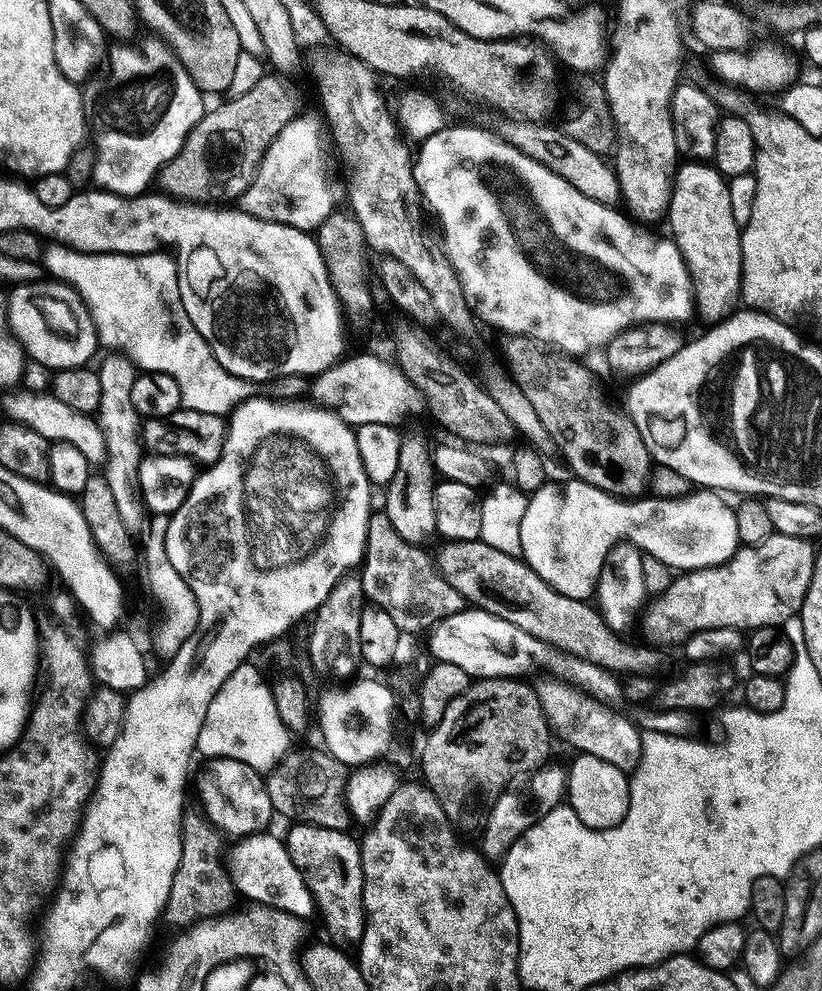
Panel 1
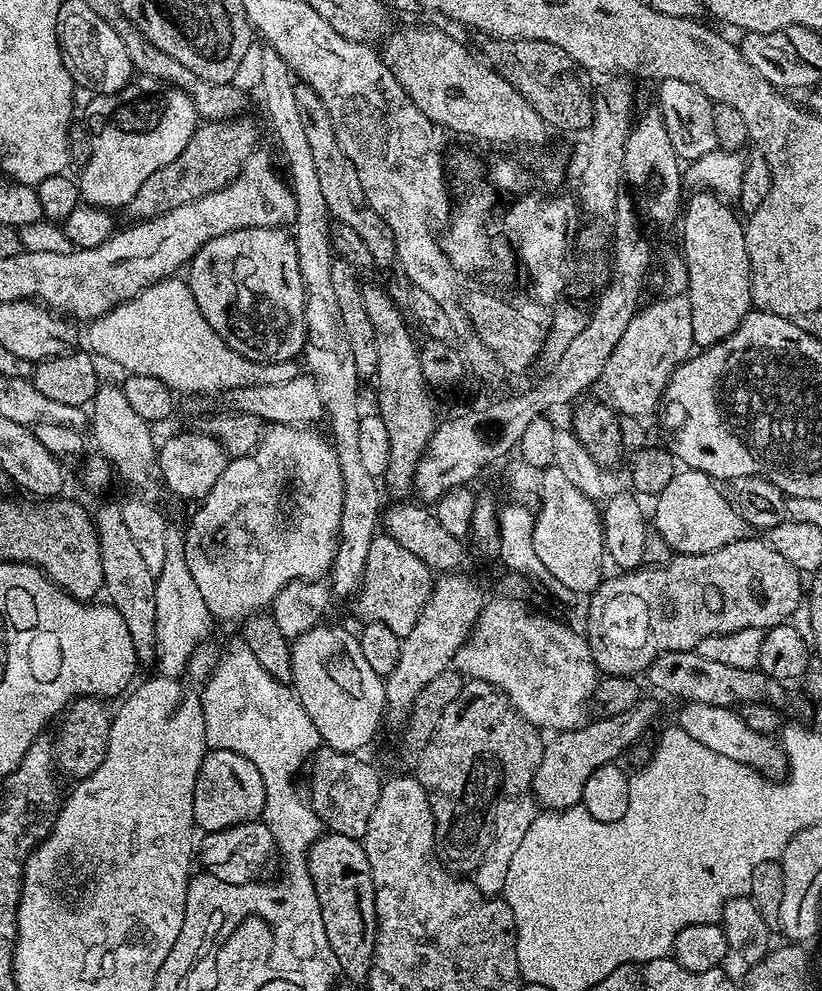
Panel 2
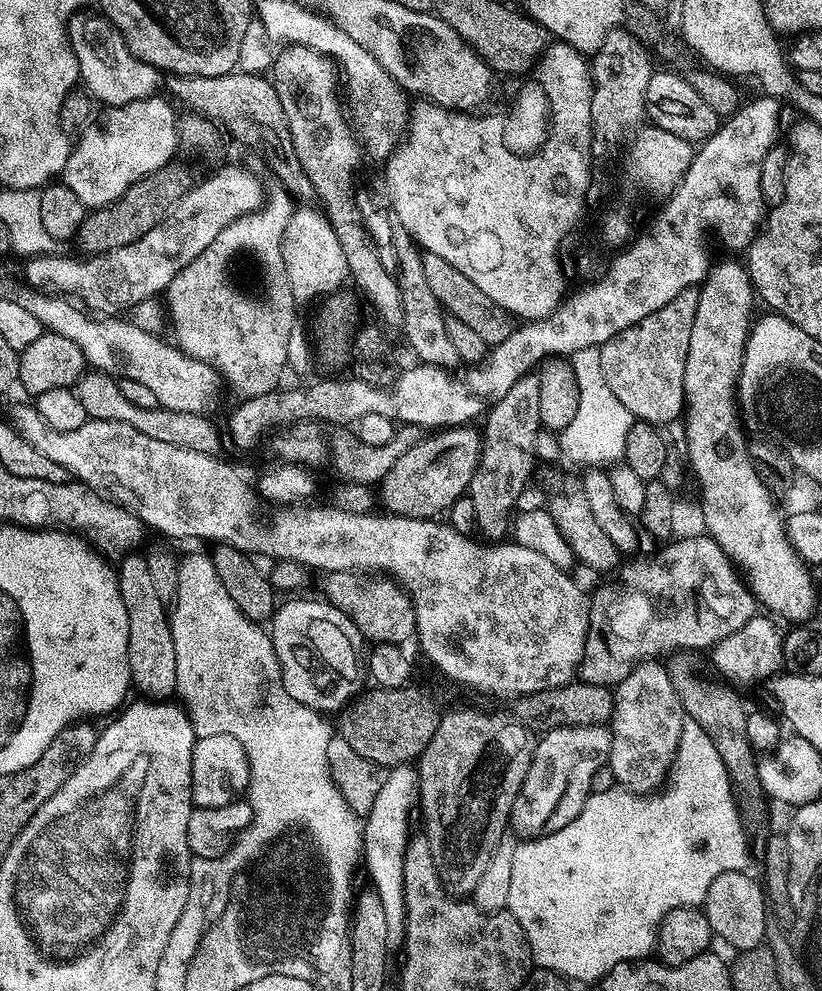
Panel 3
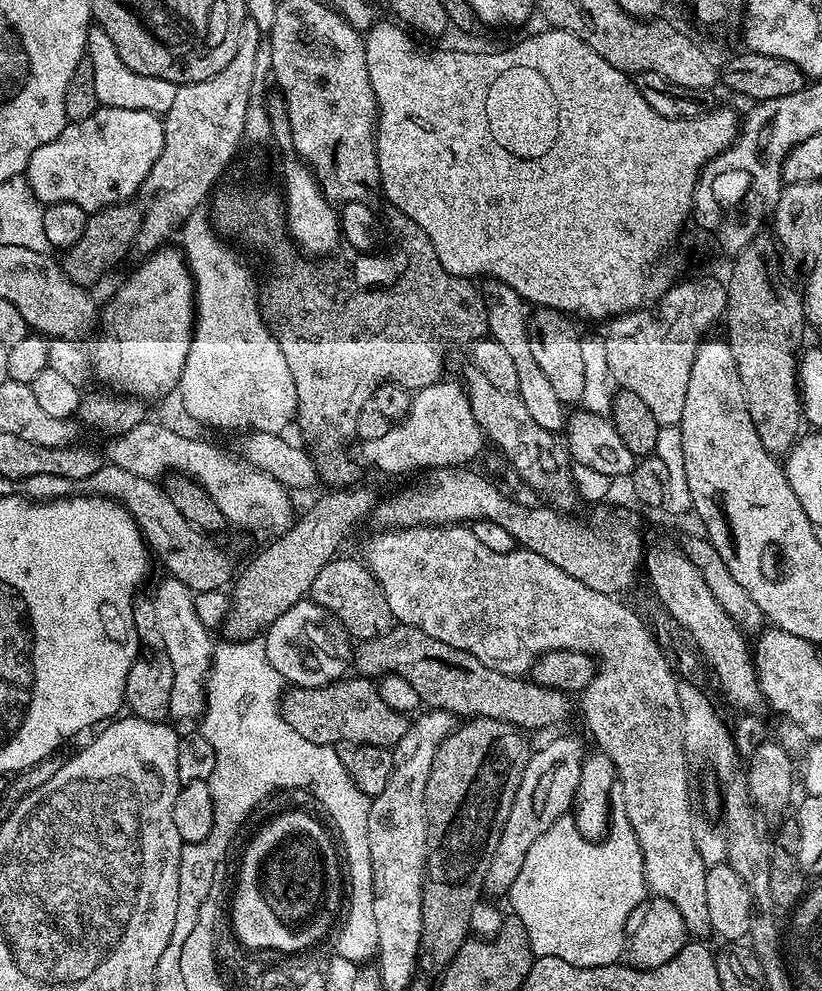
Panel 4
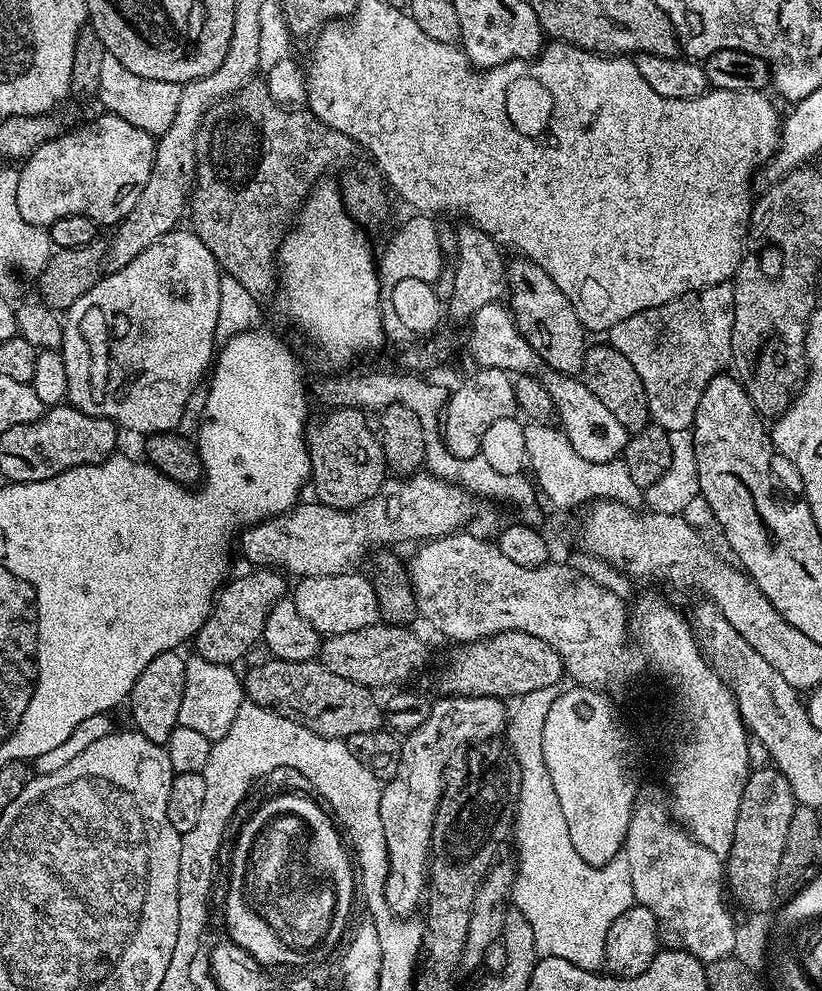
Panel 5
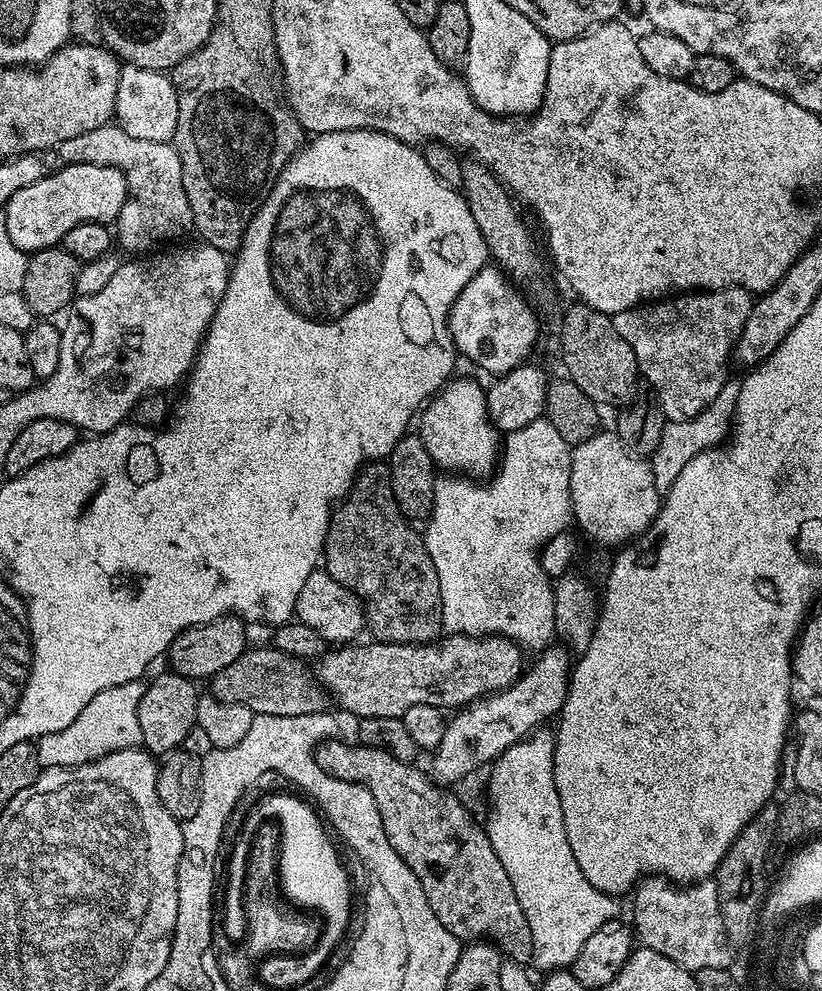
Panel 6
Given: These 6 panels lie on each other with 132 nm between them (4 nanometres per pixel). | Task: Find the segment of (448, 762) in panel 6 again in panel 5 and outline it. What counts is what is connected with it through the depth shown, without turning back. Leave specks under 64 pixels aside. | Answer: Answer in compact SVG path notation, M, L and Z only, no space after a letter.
M444 696L437 699L430 710L430 718L426 718L426 722L422 722L422 726L418 726L418 730L407 733L406 739L402 743L402 758L398 762L398 774L394 774L392 780L387 781L383 785L380 794L380 813L382 814L382 834L386 834L386 850L388 851L388 877L385 882L385 901L388 903L389 910L395 917L408 918L413 915L412 912L416 907L421 907L422 897L426 892L426 877L430 872L430 849L432 847L432 823L436 817L436 811L440 805L440 799L444 797L444 786L446 777L444 771L448 768L448 759L451 758L452 752L456 752L460 747L471 746L482 740L490 740L499 737L505 731L506 721L508 719L508 708L503 699L495 696Z

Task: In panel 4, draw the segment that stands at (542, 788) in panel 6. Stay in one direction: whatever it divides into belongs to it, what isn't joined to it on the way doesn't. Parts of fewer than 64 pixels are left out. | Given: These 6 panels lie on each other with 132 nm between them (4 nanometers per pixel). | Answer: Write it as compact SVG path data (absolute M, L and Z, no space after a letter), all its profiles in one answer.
M619 790L612 793L606 835L604 844L587 840L584 837L587 835L576 824L575 815L569 814L558 818L550 830L546 830L546 834L530 846L526 862L522 862L518 878L514 878L514 886L508 889L507 899L512 900L511 911L520 919L522 926L526 926L533 957L562 958L562 962L570 962L570 966L597 968L617 963L625 955L624 927L634 906L646 898L646 885L642 850L638 846L634 826L630 826L630 818L626 814L624 794Z

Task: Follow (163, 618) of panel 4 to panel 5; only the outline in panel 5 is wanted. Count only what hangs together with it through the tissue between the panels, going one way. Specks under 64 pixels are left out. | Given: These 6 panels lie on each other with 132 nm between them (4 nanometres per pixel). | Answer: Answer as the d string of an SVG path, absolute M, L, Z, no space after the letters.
M195 654L189 655L187 659L185 659L184 665L186 666L186 686L182 686L182 702L180 702L180 710L178 712L178 724L187 726L190 728L190 730L200 731L200 733L205 735L209 741L216 743L226 736L227 731L230 730L231 726L234 724L234 718L237 717L238 710L242 708L245 703L246 697L244 694L244 686L242 683L241 673L236 673L237 669L231 664L206 662L206 658L202 658L201 656Z

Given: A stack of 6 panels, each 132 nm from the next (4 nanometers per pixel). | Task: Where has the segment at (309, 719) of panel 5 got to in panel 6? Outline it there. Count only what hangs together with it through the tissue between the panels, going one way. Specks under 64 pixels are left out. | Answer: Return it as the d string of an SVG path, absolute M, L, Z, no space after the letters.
M274 646L249 647L237 660L210 678L210 695L222 703L246 706L257 716L309 716L325 711L326 693L313 669Z

